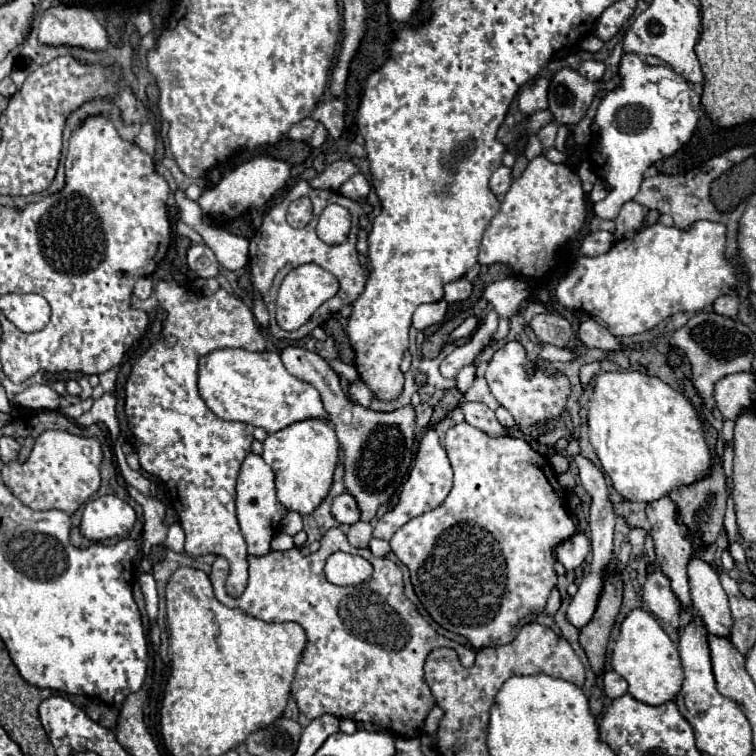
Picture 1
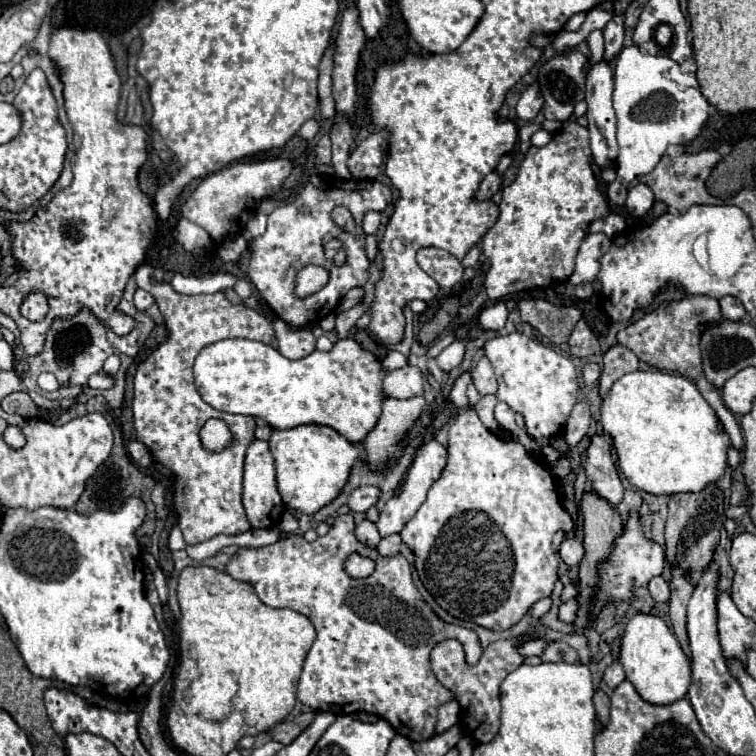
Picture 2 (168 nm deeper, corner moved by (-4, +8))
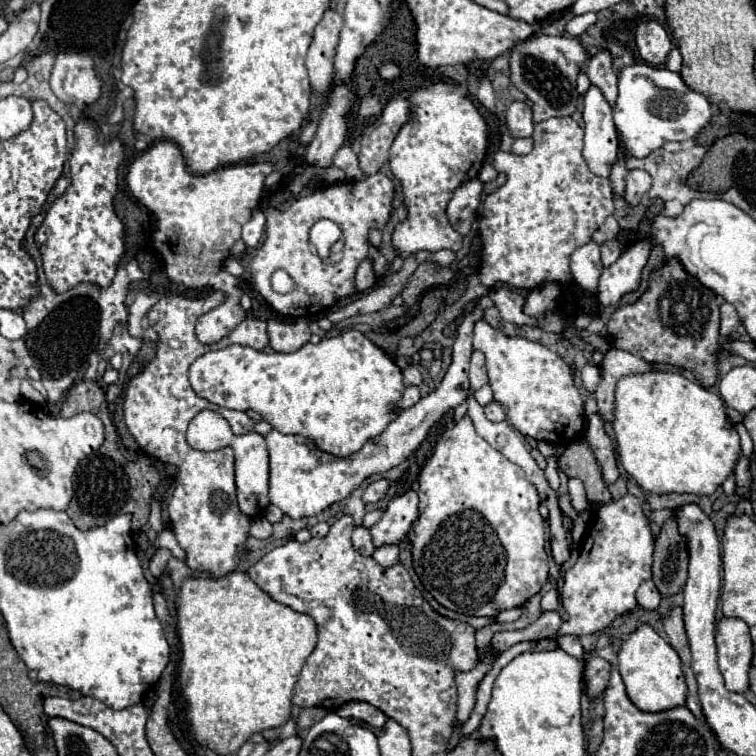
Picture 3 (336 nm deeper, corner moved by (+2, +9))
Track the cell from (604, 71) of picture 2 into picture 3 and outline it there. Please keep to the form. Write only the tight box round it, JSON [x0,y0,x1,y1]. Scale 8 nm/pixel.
[583,86,617,178]

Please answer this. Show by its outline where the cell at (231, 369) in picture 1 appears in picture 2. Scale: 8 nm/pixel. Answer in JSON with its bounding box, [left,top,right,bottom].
[193,337,385,443]

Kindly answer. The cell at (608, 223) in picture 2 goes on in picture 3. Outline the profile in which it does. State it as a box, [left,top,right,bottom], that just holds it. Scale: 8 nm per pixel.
[593,216,619,244]

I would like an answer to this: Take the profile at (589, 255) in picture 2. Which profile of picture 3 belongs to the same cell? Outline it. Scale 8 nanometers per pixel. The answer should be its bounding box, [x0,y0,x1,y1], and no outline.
[571,242,603,292]

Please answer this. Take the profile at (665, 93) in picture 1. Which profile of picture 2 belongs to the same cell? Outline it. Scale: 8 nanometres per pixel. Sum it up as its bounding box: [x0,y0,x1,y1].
[607,45,709,207]

